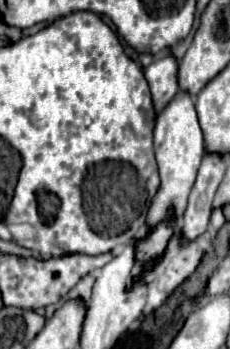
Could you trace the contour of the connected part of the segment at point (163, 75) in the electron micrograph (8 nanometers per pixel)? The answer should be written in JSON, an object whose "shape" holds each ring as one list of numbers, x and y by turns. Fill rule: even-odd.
{"shape":[[171,56,155,60,151,66,145,68,145,80,151,90,153,108,155,112,161,112,169,100,179,92,177,88,177,62]]}

